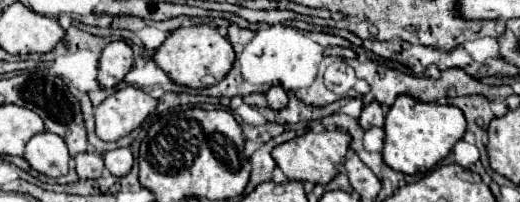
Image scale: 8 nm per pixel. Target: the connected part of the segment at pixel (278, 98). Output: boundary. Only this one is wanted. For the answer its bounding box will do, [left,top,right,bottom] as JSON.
[267,85,287,109]

